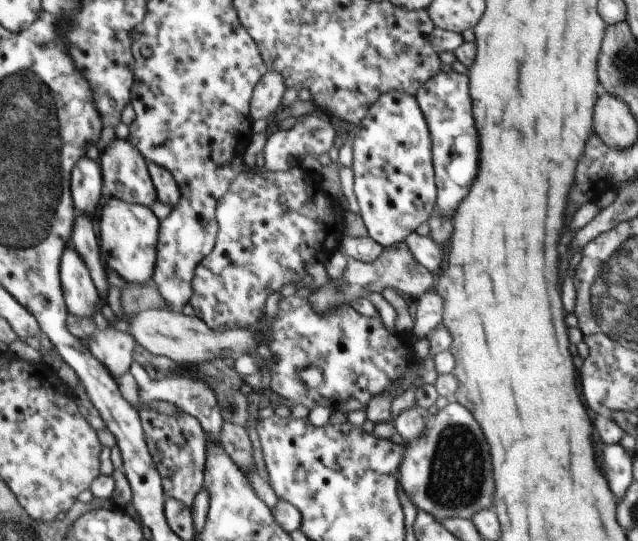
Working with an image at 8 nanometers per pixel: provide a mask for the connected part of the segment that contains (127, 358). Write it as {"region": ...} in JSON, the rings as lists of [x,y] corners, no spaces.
{"region":[[[69,314],[68,330],[77,339],[85,340],[91,355],[108,368],[114,378],[126,374],[134,362],[132,352],[136,341],[129,332],[119,332],[111,327],[99,330],[93,317]]]}

